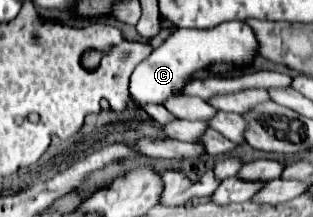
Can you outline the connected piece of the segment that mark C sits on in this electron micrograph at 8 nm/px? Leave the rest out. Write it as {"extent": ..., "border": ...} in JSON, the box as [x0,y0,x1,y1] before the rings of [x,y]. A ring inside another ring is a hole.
{"extent":[130,20,258,104],"border":[[[240,20],[218,24],[218,28],[178,28],[150,58],[142,60],[130,78],[130,96],[136,104],[164,104],[170,96],[180,96],[182,88],[192,80],[196,72],[206,70],[210,64],[234,64],[250,66],[258,56],[258,40],[254,30]]]}

